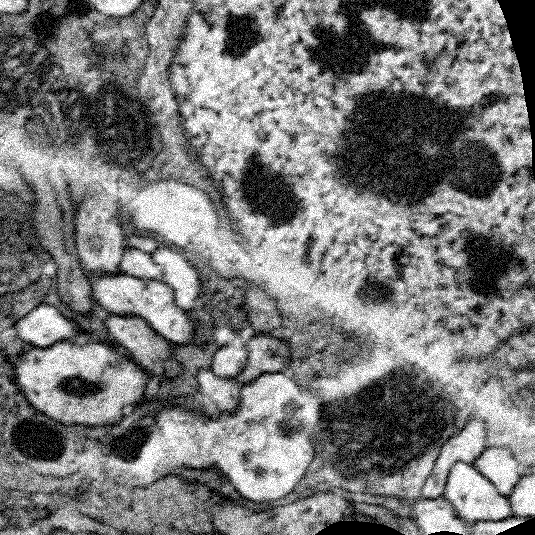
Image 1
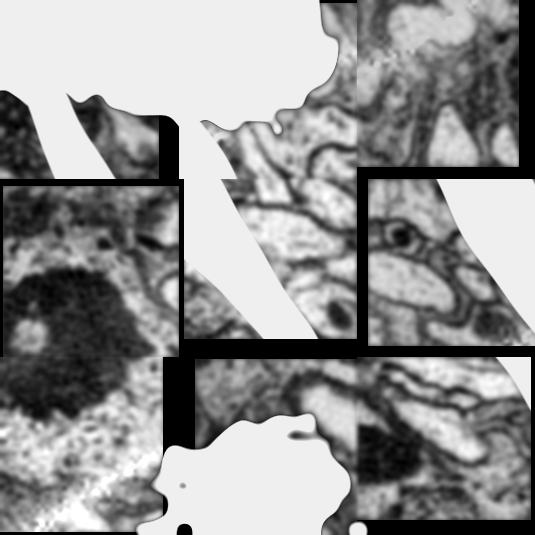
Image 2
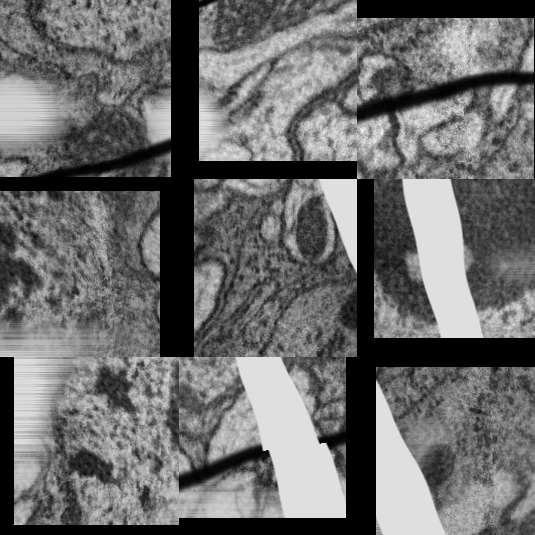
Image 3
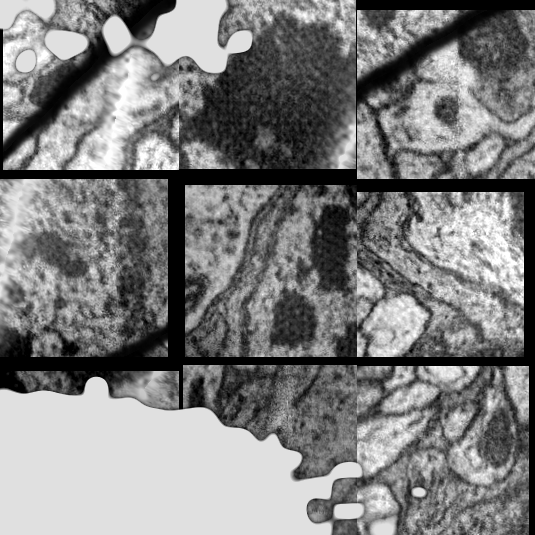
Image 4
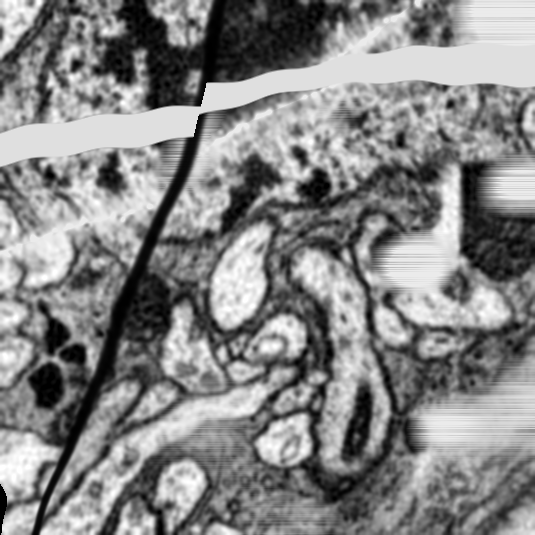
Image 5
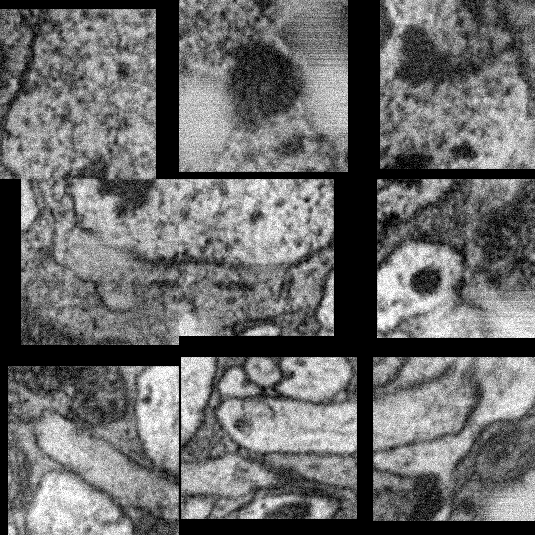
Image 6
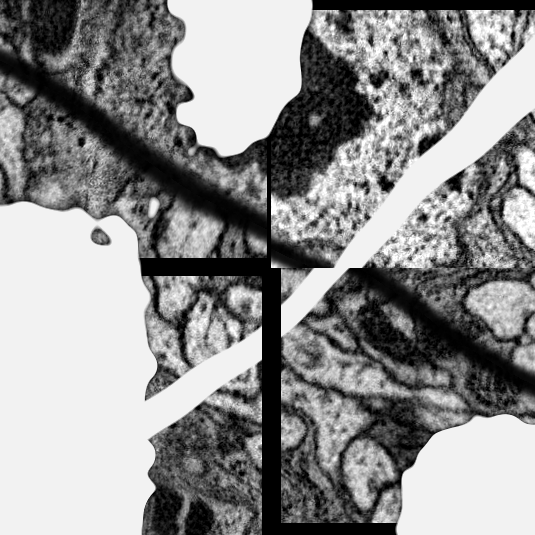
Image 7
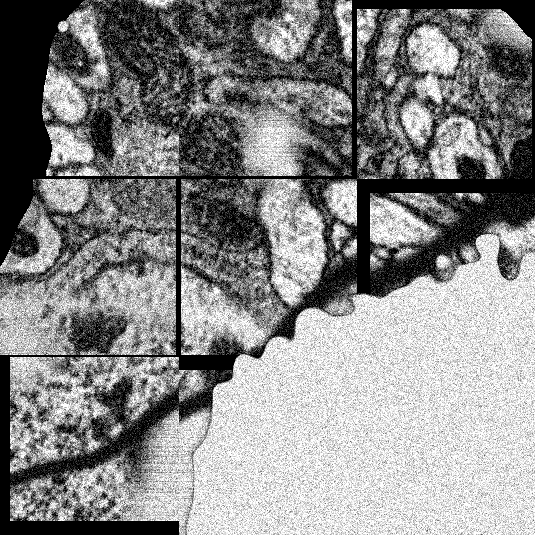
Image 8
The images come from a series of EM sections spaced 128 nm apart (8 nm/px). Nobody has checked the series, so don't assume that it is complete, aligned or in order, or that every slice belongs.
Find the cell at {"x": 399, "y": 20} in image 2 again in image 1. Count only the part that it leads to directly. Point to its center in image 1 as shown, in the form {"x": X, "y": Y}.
{"x": 99, "y": 238}

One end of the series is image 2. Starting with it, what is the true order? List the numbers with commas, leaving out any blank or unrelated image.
2, 7, 3, 4, 5, 1, 8, 6

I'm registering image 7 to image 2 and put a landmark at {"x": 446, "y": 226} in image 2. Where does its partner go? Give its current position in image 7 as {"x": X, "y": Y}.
{"x": 192, "y": 229}

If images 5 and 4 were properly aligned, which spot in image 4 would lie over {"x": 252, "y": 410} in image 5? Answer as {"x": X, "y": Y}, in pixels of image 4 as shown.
{"x": 437, "y": 435}

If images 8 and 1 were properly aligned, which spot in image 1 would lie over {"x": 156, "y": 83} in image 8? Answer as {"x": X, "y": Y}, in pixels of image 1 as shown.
{"x": 3, "y": 46}

